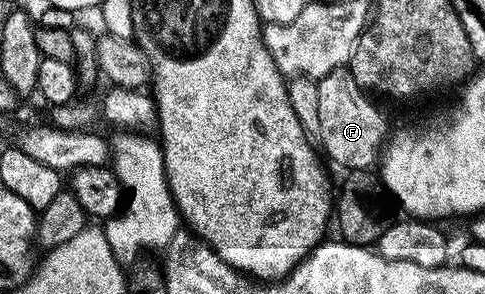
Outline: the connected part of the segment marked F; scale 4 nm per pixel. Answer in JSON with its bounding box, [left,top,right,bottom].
[316,68,390,173]

